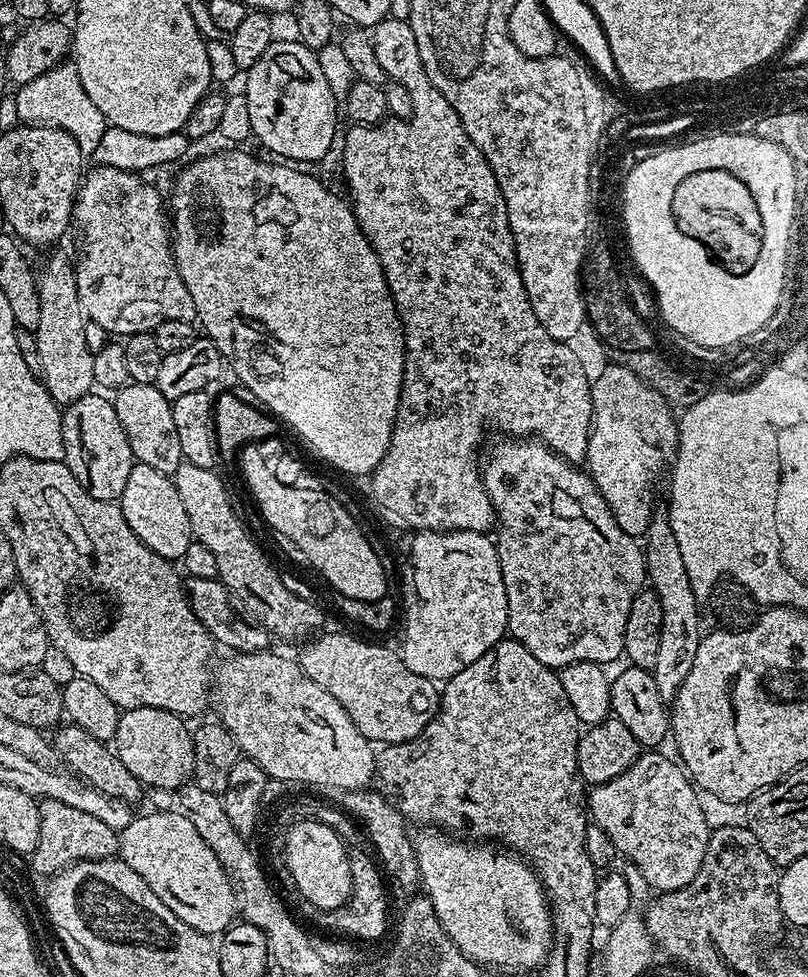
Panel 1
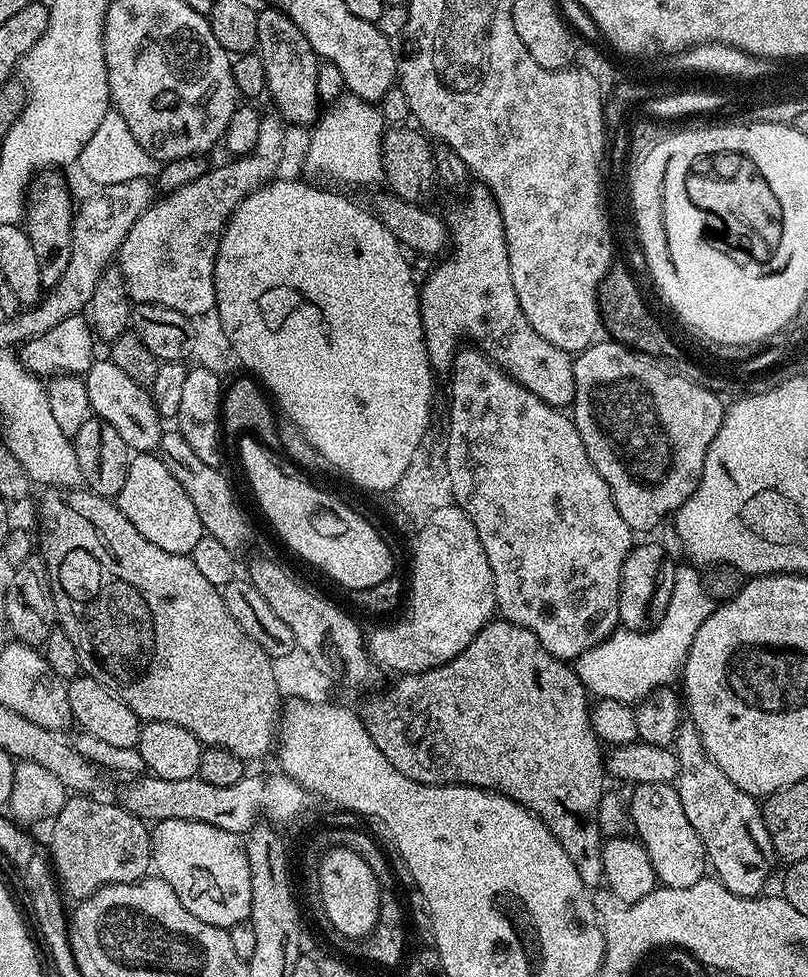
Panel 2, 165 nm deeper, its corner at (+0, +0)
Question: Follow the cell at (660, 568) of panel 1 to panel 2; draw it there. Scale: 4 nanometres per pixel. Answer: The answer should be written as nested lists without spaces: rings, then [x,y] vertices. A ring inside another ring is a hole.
[[[690,718],[681,719],[677,728],[674,751],[678,760],[678,772],[674,787],[678,798],[682,798],[682,810],[690,818],[690,826],[698,830],[702,838],[704,855],[714,871],[715,879],[739,896],[761,895],[772,872],[774,853],[770,842],[770,830],[766,830],[764,810],[755,796],[738,790],[716,763],[706,754],[702,746],[702,734]]]

